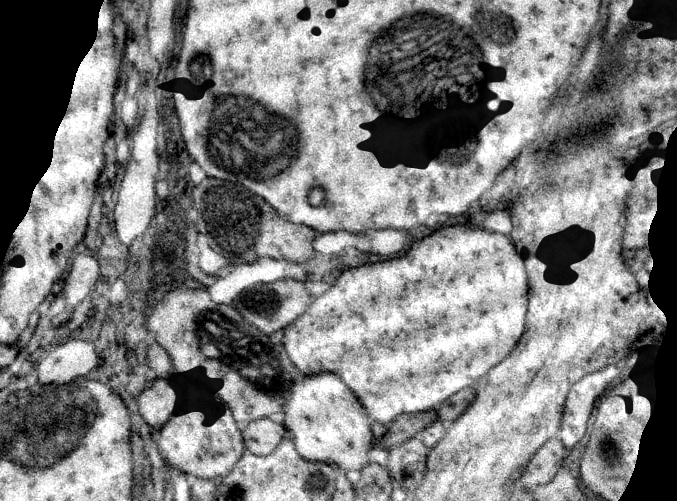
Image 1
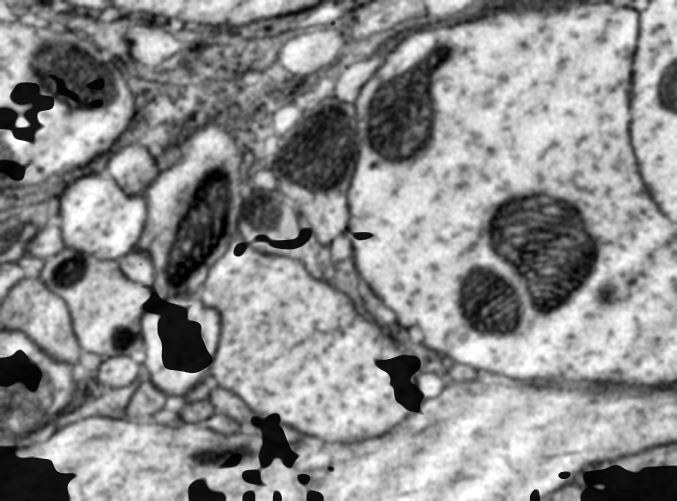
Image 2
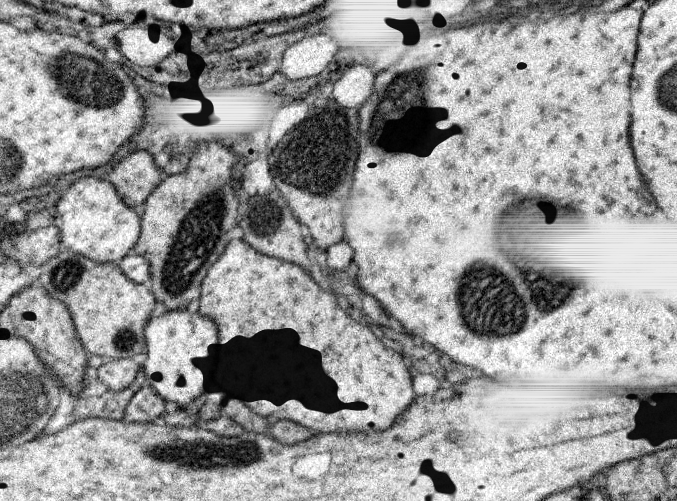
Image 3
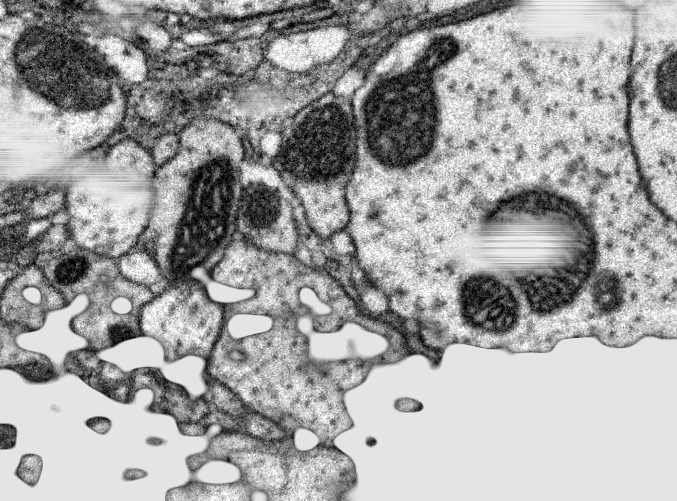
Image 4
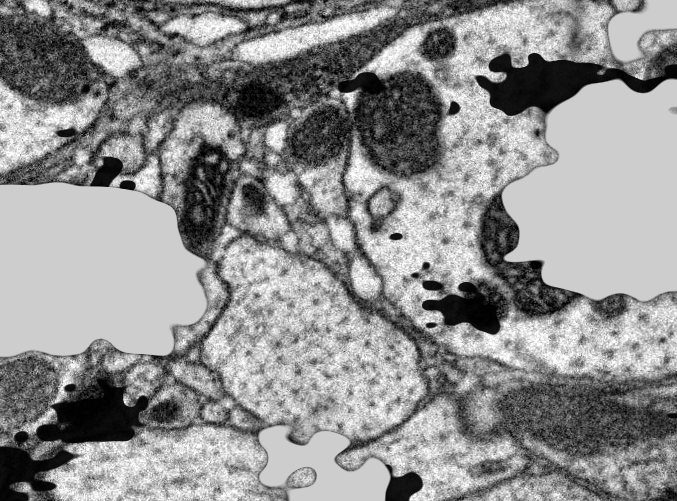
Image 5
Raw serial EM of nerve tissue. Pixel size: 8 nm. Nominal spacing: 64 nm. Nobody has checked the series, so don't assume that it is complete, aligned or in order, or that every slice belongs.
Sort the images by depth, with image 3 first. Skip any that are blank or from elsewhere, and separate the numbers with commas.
3, 2, 4, 1, 5

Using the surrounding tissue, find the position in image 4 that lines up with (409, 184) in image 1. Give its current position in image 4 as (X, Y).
(429, 284)

